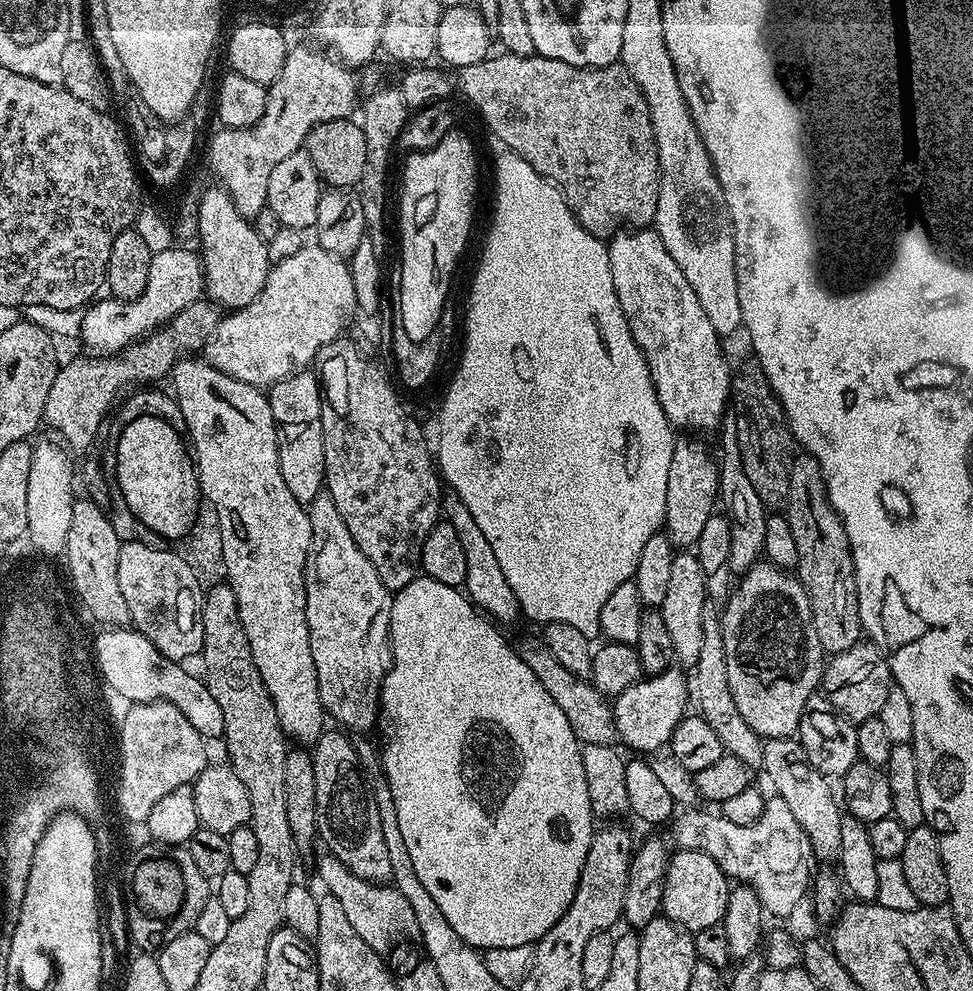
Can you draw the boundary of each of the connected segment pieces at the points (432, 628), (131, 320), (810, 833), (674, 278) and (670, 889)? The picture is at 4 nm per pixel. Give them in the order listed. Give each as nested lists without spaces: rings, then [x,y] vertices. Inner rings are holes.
[[[423,574],[417,576],[417,580],[410,581],[392,598],[388,627],[390,667],[384,674],[378,697],[378,732],[384,735],[382,763],[393,794],[402,839],[406,842],[407,853],[410,854],[410,862],[414,864],[419,881],[426,886],[426,894],[434,898],[446,921],[469,947],[487,950],[502,946],[535,945],[548,933],[550,926],[554,926],[554,922],[566,914],[580,881],[582,862],[586,862],[586,854],[592,845],[594,817],[584,789],[580,757],[582,745],[570,730],[566,714],[562,714],[554,698],[546,694],[546,686],[534,678],[534,670],[522,662],[519,651],[513,645],[512,648],[508,645],[507,638],[499,632],[501,629],[489,617],[481,614],[460,588],[451,588]]]
[[[173,246],[161,252],[153,252],[150,279],[146,282],[146,290],[142,290],[138,298],[133,300],[100,298],[83,313],[85,316],[80,324],[80,336],[88,347],[85,349],[92,354],[120,352],[129,344],[143,340],[148,333],[173,320],[179,312],[186,310],[186,306],[201,299],[205,292],[204,262],[199,251],[191,252],[188,248]]]
[[[787,736],[786,738],[774,738],[764,740],[762,750],[762,772],[768,775],[768,780],[773,784],[775,795],[790,806],[794,818],[798,818],[798,826],[806,830],[806,838],[810,838],[813,857],[817,861],[835,861],[840,855],[840,843],[842,842],[842,815],[838,796],[832,793],[829,777],[819,772],[806,758],[803,746],[799,739]]]
[[[651,227],[621,230],[607,245],[614,294],[618,294],[634,342],[646,358],[666,418],[673,429],[685,428],[688,434],[715,433],[726,415],[724,403],[730,400],[732,372],[720,349],[722,337],[710,326],[698,294]]]
[[[685,848],[673,851],[668,857],[668,874],[664,877],[664,897],[660,903],[662,915],[693,934],[715,928],[726,914],[729,891],[728,876],[710,854]]]

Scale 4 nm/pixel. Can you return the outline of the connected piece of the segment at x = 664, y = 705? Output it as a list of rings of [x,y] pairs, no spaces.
[[[672,666],[659,674],[642,678],[613,701],[612,717],[615,720],[617,739],[638,751],[635,753],[652,754],[663,749],[673,734],[674,726],[686,714],[686,702],[688,703],[690,692],[688,682],[685,673],[683,676],[674,668]]]

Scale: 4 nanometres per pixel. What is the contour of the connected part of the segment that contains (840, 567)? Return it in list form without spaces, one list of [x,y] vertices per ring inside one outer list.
[[[807,454],[793,455],[788,470],[788,503],[786,517],[797,543],[798,560],[794,569],[801,586],[810,602],[814,634],[818,634],[818,642],[824,647],[825,653],[835,654],[850,650],[850,646],[861,643],[862,629],[858,614],[858,594],[856,593],[856,571],[852,561],[852,551],[846,538],[844,524],[828,501],[828,491],[824,485],[824,475],[820,463]]]

